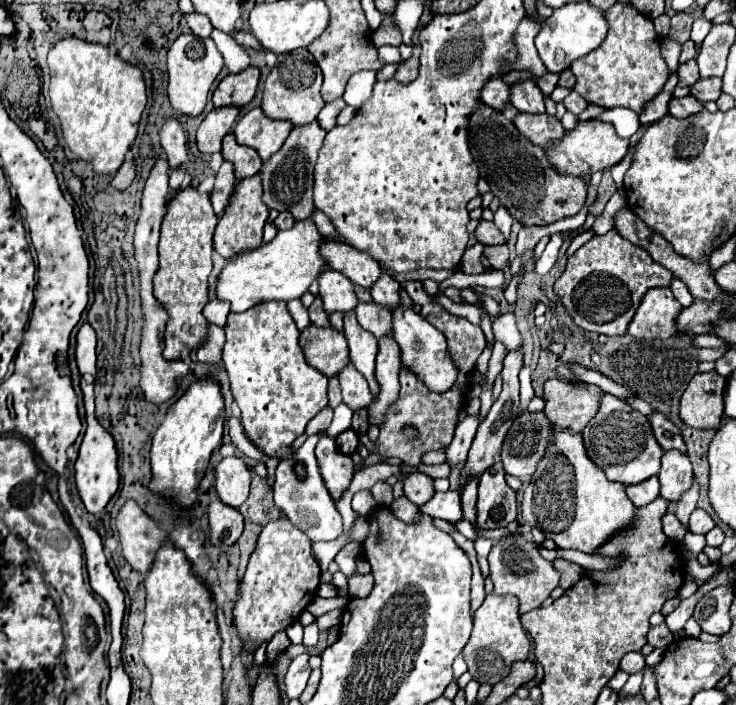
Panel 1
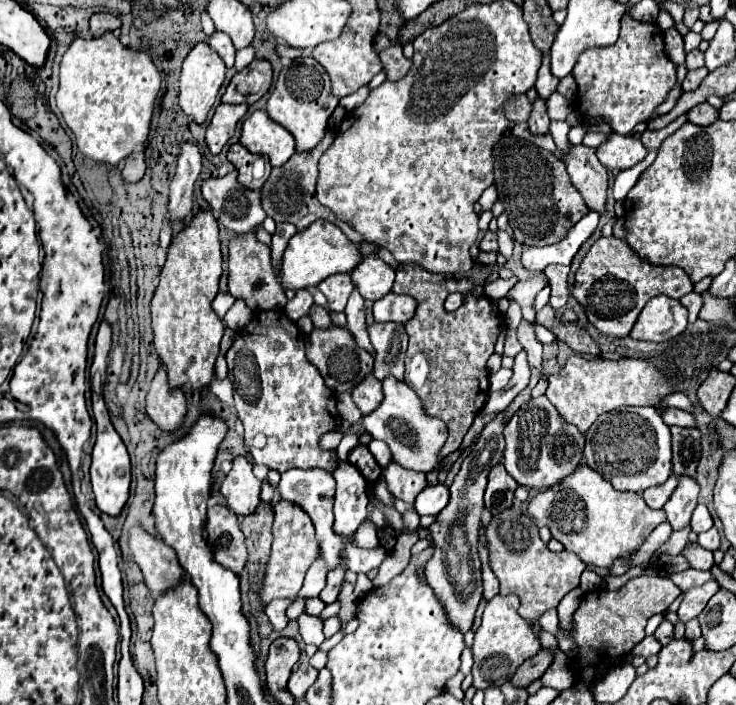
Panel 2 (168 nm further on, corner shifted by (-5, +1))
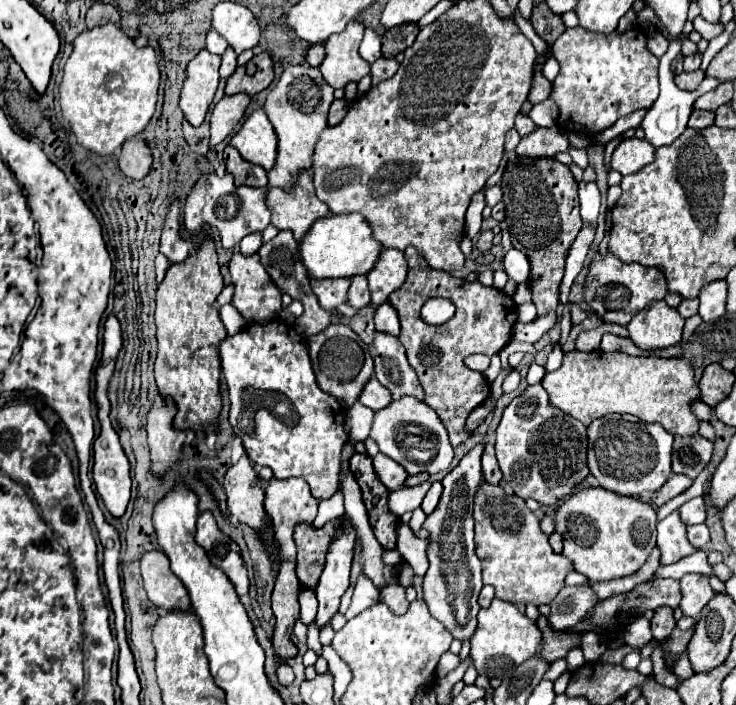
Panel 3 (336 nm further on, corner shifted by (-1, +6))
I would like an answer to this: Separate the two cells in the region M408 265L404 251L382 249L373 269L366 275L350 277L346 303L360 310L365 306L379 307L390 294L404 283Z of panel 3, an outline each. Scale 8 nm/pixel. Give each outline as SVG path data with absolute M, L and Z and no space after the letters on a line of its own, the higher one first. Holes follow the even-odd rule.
M382 249L373 269L367 272L370 305L376 308L388 301L390 294L404 283L408 265L404 251Z
M355 275L350 279L351 283L347 291L346 303L355 310L370 305L371 297L366 275Z

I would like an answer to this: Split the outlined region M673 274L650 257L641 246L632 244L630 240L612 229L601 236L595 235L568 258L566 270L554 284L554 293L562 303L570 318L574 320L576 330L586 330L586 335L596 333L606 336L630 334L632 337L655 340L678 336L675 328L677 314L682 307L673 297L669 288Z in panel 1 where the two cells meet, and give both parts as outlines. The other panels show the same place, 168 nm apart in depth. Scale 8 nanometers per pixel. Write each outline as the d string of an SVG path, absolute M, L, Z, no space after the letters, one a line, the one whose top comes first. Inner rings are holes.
M612 229L601 236L595 235L568 258L566 270L554 284L554 293L562 303L576 330L586 330L586 335L596 333L606 336L627 334L627 328L648 290L669 287L673 274L650 257L641 246Z
M669 287L652 288L642 297L627 334L648 340L676 337L676 318L682 307Z

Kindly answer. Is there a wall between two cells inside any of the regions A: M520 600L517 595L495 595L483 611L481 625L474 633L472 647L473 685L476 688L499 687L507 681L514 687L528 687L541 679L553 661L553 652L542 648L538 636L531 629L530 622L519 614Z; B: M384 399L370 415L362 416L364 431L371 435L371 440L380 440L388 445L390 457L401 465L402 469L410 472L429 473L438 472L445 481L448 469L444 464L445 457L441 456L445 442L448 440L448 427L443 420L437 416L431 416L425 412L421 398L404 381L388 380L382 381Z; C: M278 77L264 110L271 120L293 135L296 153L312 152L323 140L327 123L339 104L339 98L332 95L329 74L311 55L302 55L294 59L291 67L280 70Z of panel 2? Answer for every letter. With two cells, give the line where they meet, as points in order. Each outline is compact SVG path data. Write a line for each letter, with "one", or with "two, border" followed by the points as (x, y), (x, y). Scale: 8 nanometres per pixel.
A: two, border (542, 648), (530, 656), (514, 672), (511, 678), (512, 681)
B: one
C: one

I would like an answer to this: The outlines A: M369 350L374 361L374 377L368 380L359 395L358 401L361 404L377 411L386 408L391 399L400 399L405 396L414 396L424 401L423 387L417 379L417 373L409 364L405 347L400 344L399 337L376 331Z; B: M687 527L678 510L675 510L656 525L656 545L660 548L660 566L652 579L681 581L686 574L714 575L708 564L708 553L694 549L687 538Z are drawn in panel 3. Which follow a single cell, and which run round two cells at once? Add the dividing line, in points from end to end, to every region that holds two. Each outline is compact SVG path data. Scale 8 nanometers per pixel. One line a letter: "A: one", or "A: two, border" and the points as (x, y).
A: two, border (373, 377), (389, 391), (392, 398)
B: two, border (696, 551), (681, 557), (673, 563), (660, 565)

